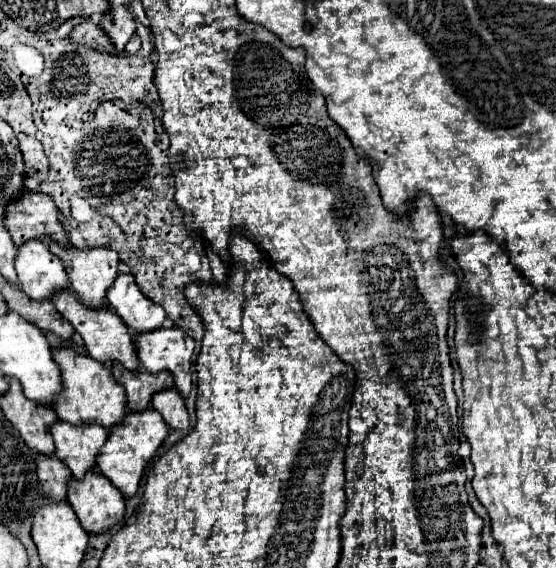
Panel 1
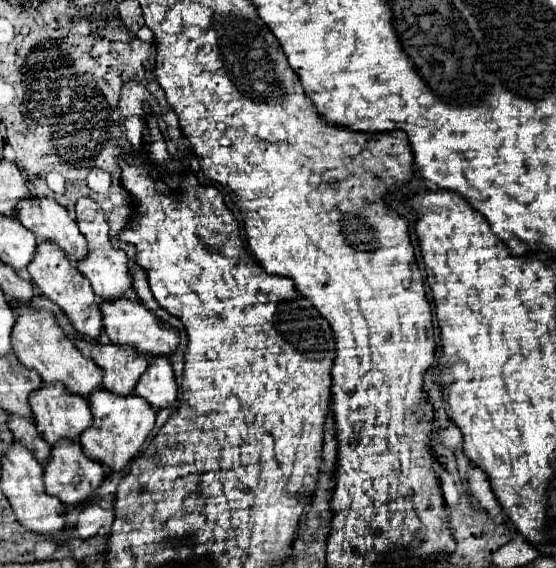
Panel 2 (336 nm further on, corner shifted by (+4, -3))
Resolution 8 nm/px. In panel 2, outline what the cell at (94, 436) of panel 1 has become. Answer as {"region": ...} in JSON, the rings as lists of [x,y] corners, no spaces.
{"region":[[[44,384],[40,390],[36,390],[30,398],[30,406],[34,412],[34,420],[36,420],[36,428],[40,432],[40,436],[54,446],[58,440],[62,438],[70,438],[76,440],[80,438],[80,434],[92,424],[92,414],[90,414],[90,406],[88,400],[84,400],[78,394],[70,394],[64,390],[62,384]]]}

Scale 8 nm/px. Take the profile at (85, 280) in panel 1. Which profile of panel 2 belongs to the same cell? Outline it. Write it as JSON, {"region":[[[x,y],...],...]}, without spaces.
{"region":[[[34,198],[22,200],[16,208],[18,220],[36,234],[38,240],[48,240],[60,250],[66,258],[76,262],[86,258],[86,238],[80,234],[78,224],[68,216],[66,208],[52,198]]]}

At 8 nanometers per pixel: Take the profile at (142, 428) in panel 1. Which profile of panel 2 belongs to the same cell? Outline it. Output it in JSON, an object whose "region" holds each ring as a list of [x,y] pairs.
{"region":[[[98,388],[90,396],[92,398],[88,398],[88,402],[94,420],[92,426],[80,436],[80,446],[84,454],[88,454],[88,458],[102,462],[112,472],[122,472],[138,454],[144,440],[150,436],[156,412],[152,410],[152,406],[148,406],[148,402],[144,402],[144,398],[136,394],[116,396],[104,388]]]}

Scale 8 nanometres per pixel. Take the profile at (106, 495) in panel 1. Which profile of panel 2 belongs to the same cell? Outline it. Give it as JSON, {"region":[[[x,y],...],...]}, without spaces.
{"region":[[[56,442],[56,446],[52,446],[52,454],[44,466],[46,492],[60,498],[60,502],[68,504],[68,506],[78,506],[78,504],[90,502],[94,492],[104,482],[104,478],[106,478],[106,474],[104,474],[102,464],[84,456],[78,442]]]}

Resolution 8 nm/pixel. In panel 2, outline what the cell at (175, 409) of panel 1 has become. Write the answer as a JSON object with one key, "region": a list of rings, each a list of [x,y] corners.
{"region":[[[154,358],[140,376],[134,394],[144,398],[154,410],[170,408],[178,400],[178,386],[168,358]]]}

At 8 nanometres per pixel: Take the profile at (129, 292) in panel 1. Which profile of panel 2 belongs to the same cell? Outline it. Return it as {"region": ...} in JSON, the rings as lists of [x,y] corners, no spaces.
{"region":[[[80,198],[76,202],[76,218],[78,218],[80,232],[88,240],[88,256],[84,260],[80,260],[76,264],[76,268],[90,280],[92,290],[100,300],[112,302],[112,300],[130,296],[134,286],[132,286],[132,274],[128,270],[128,256],[124,250],[118,250],[112,246],[112,242],[108,238],[108,222],[104,218],[102,208],[90,198]]]}

